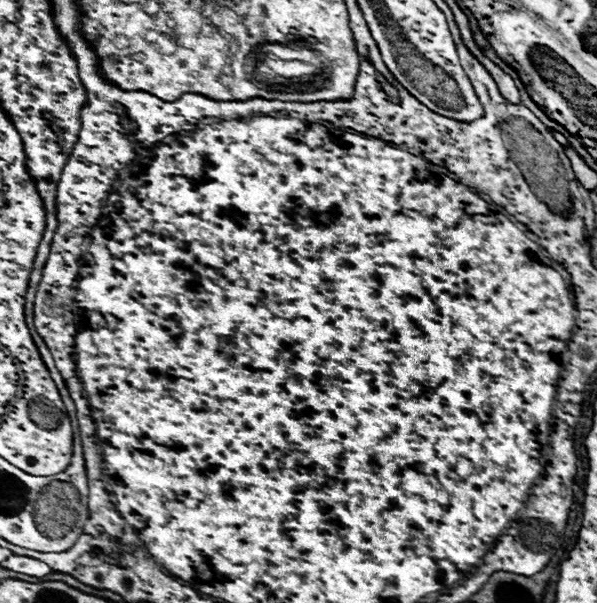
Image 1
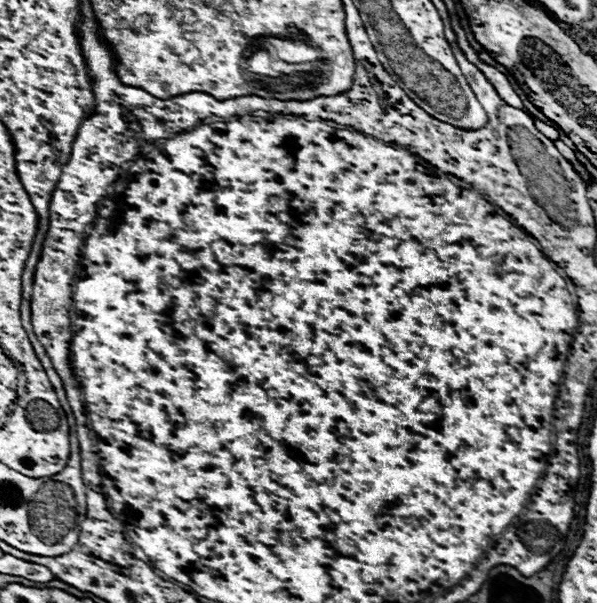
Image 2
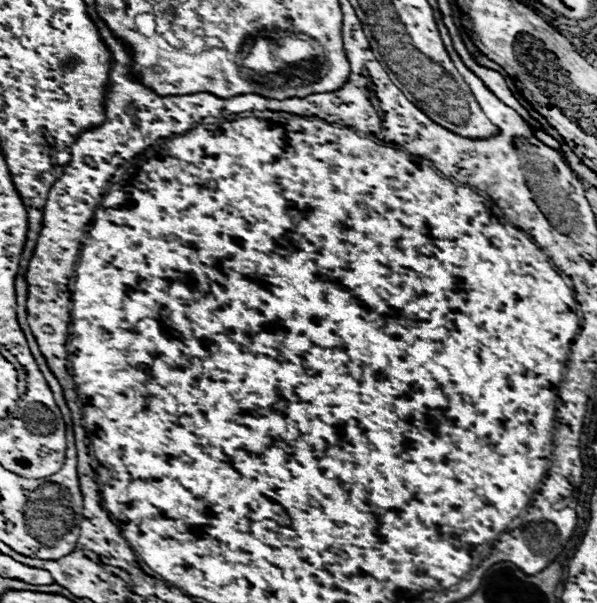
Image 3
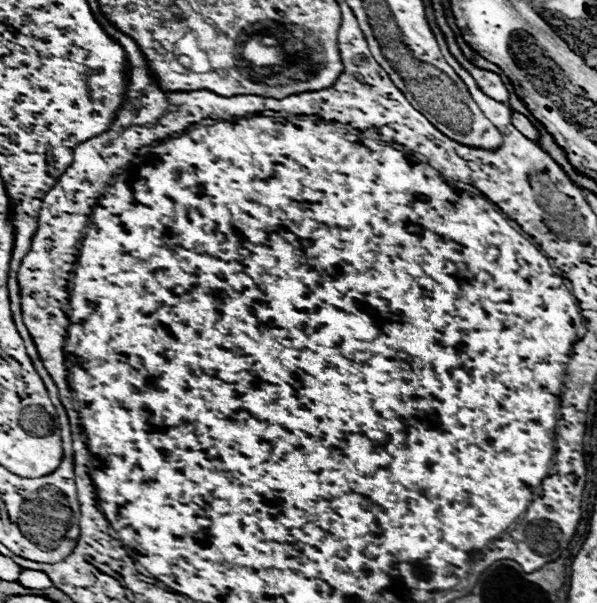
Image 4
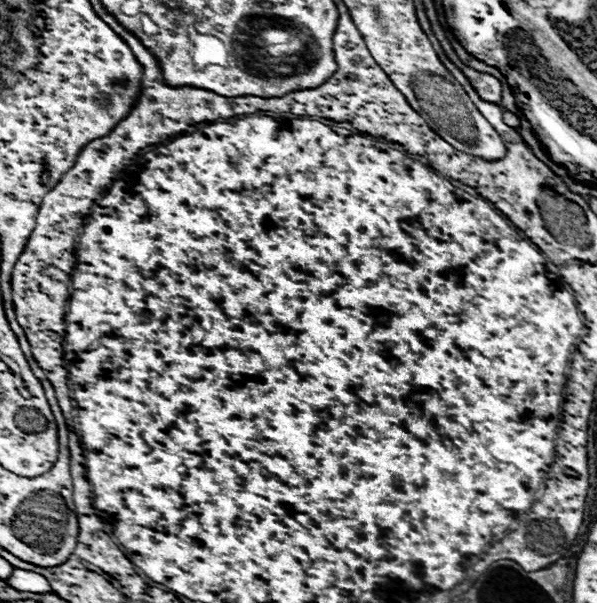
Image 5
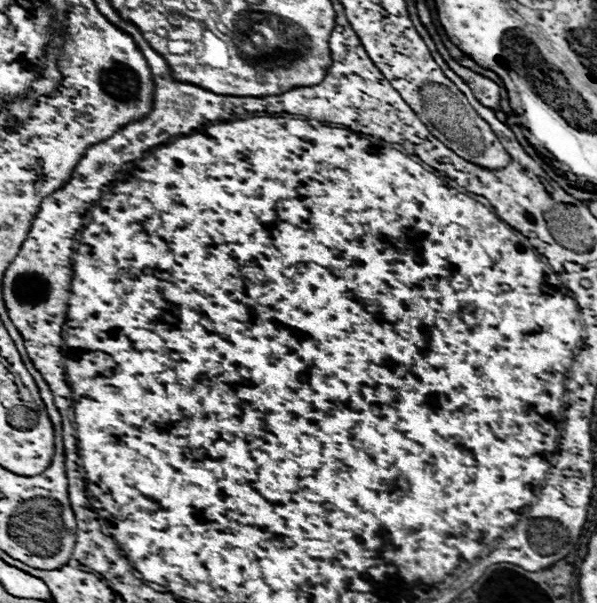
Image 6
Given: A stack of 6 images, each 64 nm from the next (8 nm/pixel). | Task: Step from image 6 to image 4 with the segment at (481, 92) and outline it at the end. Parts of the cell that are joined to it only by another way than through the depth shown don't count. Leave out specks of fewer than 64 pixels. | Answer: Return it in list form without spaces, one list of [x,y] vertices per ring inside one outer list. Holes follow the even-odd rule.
[[[460,58],[458,64],[460,64],[466,72],[472,74],[472,78],[474,78],[476,84],[478,84],[478,88],[480,88],[486,96],[490,96],[490,98],[494,98],[494,100],[498,100],[498,102],[508,102],[506,86],[504,86],[504,82],[500,80],[498,74],[488,72],[488,70],[480,70],[480,68],[474,68],[474,66],[470,66],[470,62],[464,60],[464,58]]]

